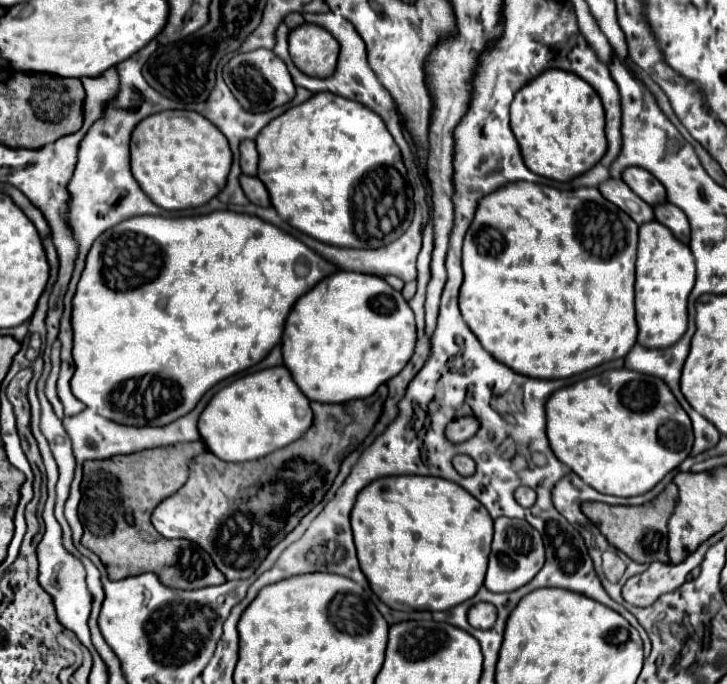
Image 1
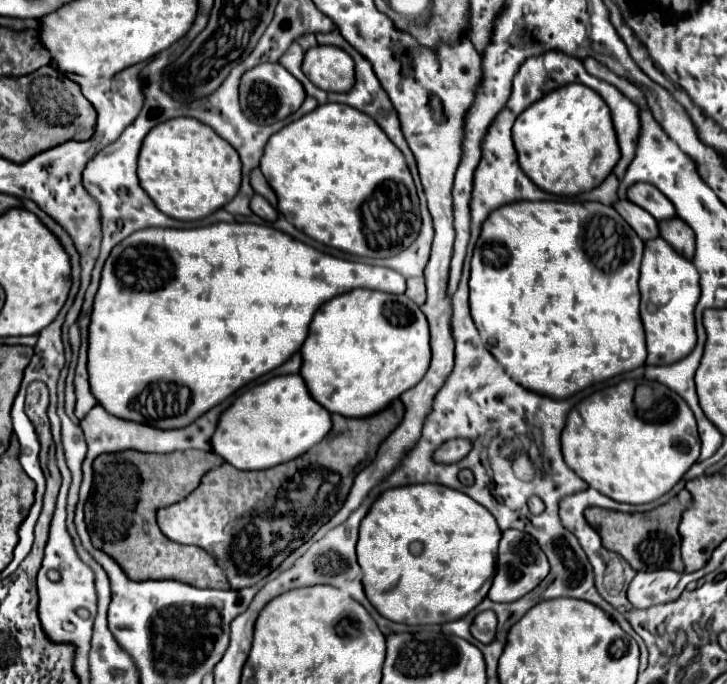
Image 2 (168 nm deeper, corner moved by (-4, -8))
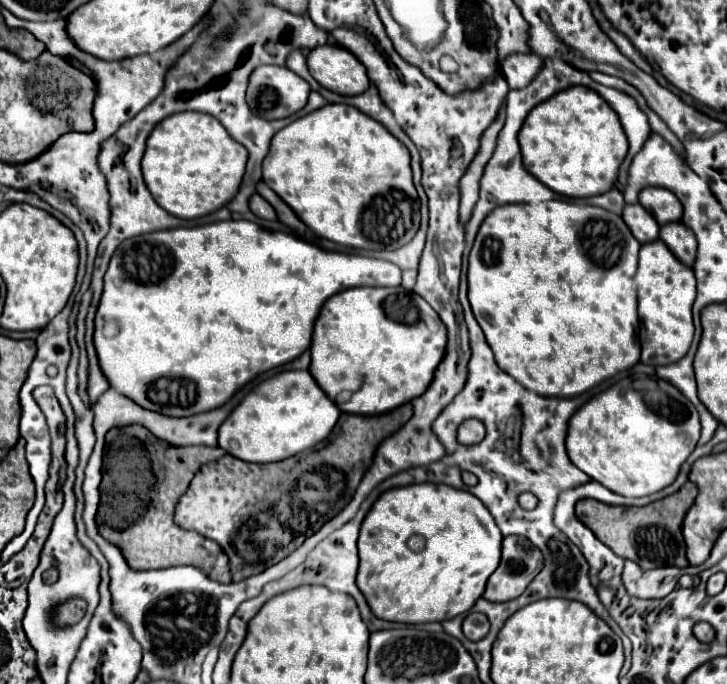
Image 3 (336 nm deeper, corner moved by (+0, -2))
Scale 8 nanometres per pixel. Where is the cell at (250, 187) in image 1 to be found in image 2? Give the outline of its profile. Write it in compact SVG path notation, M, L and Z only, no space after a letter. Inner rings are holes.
M254 195L254 197L252 197L250 209L252 209L258 217L262 217L262 219L266 219L266 221L276 221L276 219L278 219L278 211L276 211L262 195Z

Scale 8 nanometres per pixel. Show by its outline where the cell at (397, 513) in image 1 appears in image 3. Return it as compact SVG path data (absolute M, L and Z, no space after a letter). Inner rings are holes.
M412 483L406 487L398 487L398 489L390 489L384 495L380 495L380 499L372 505L372 509L368 511L366 519L362 521L362 529L358 538L358 589L364 593L372 613L378 619L384 621L394 621L394 623L434 623L434 621L444 621L444 619L452 619L460 613L466 613L484 593L486 581L488 577L496 571L498 563L500 563L500 549L502 549L502 535L500 529L496 527L490 511L484 507L484 503L480 503L472 493L462 491L462 489L454 489L448 485L436 485L436 483Z

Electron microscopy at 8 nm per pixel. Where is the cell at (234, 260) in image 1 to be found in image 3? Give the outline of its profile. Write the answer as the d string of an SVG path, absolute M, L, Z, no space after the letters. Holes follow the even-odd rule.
M252 221L154 231L126 239L112 255L96 311L94 345L112 389L130 395L144 409L190 417L224 405L260 373L300 357L310 347L318 313L332 295L358 285L396 287L400 281L400 267L394 263L324 251L290 233L266 231Z

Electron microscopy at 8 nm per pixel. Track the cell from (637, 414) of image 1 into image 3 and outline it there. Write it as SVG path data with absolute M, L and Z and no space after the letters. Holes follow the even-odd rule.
M644 377L632 385L632 379L622 379L604 393L590 399L568 425L566 449L568 457L594 481L624 497L644 497L672 485L682 463L694 451L700 437L700 419L696 407L670 383Z

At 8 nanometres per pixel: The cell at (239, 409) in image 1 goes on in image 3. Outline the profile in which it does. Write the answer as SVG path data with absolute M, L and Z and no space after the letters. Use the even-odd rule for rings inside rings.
M284 371L266 379L242 399L220 425L218 445L248 463L284 461L324 441L332 433L340 413L308 371Z

